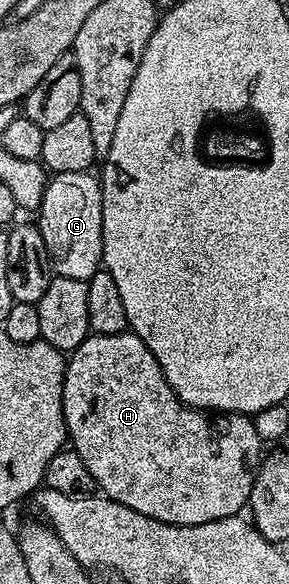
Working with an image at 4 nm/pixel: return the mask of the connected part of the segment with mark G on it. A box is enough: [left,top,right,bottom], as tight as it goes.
[35,171,103,282]

